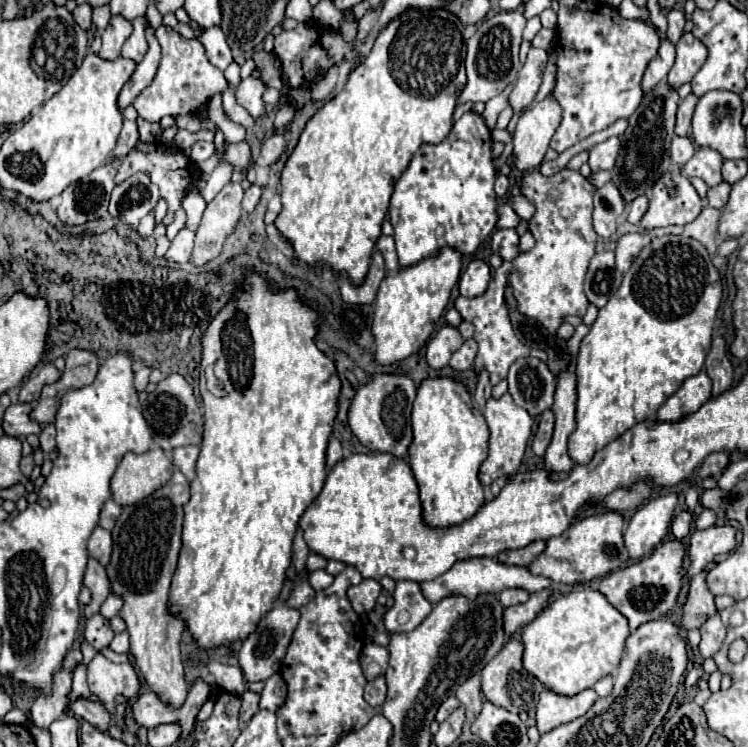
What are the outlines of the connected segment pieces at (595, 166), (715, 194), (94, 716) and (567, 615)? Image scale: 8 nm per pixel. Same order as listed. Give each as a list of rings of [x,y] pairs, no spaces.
[[[609,137],[607,141],[595,145],[589,153],[589,165],[593,171],[601,169],[613,169],[617,153],[621,149],[621,139],[619,137]]]
[[[719,183],[715,187],[709,189],[707,193],[707,199],[709,199],[709,205],[715,207],[715,209],[723,209],[727,205],[727,199],[729,199],[729,191],[731,191],[731,185],[729,183]]]
[[[79,697],[79,699],[75,699],[71,703],[69,711],[75,717],[79,717],[83,721],[89,721],[91,725],[95,725],[95,727],[99,727],[103,731],[107,731],[107,725],[111,721],[109,719],[109,713],[107,713],[107,709],[103,705],[103,701],[99,701],[99,699],[97,701],[91,701],[89,697]]]
[[[581,583],[553,599],[531,623],[521,627],[525,645],[523,667],[555,693],[575,695],[593,687],[595,681],[619,665],[627,633],[627,619],[603,597],[603,593]]]

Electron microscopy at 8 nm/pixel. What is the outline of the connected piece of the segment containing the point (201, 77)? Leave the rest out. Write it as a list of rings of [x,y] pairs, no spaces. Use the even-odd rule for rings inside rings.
[[[157,27],[155,35],[161,43],[163,57],[153,83],[143,89],[143,93],[139,93],[133,101],[139,117],[143,117],[145,121],[161,121],[167,115],[195,115],[199,107],[205,107],[213,99],[213,95],[227,91],[229,83],[223,71],[209,63],[203,45],[197,39],[185,39],[171,27]]]

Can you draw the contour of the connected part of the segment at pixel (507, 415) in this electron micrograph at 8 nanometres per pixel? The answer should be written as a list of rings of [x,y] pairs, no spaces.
[[[509,393],[501,395],[499,399],[495,399],[495,397],[487,399],[483,415],[487,419],[491,439],[489,439],[489,457],[481,465],[481,475],[489,475],[491,479],[497,479],[501,475],[515,473],[515,469],[519,469],[519,465],[523,461],[527,439],[529,439],[531,429],[533,429],[531,415],[523,407],[515,405],[515,401],[513,401],[513,397]]]

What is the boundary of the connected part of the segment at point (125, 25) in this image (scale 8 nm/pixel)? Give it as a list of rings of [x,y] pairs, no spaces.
[[[113,15],[107,29],[103,31],[103,47],[99,51],[99,57],[103,59],[115,59],[121,53],[123,43],[127,41],[127,37],[131,35],[133,25],[131,21],[127,21],[123,15]]]

